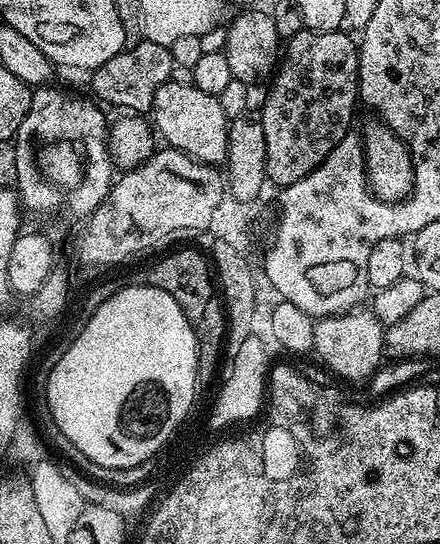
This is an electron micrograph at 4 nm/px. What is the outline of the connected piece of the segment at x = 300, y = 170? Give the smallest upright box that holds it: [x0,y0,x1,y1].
[260,28,360,188]

